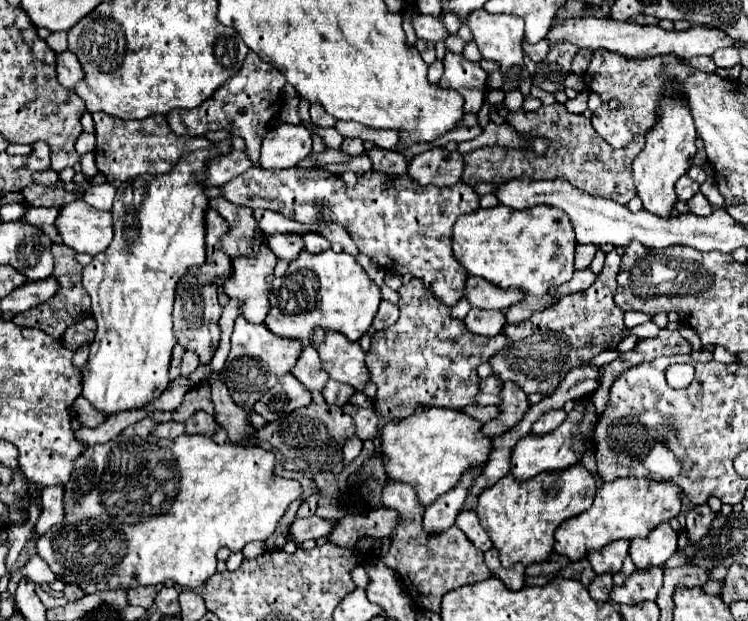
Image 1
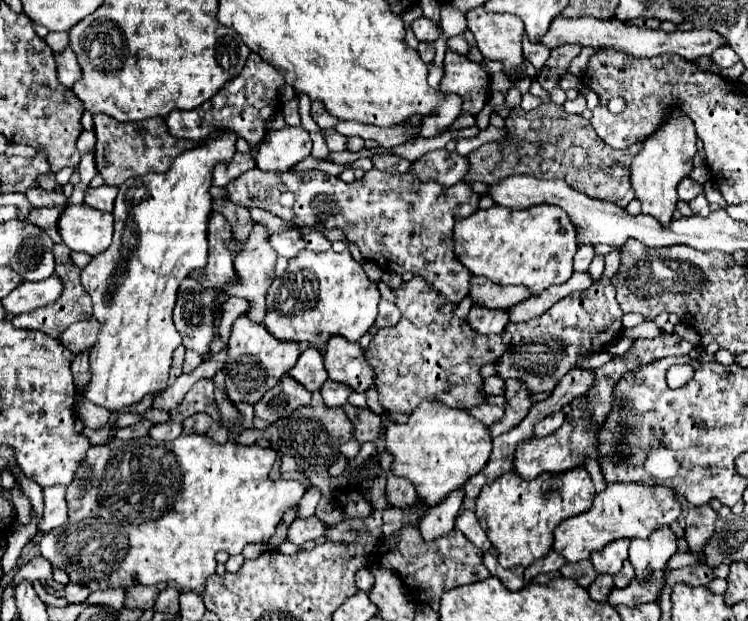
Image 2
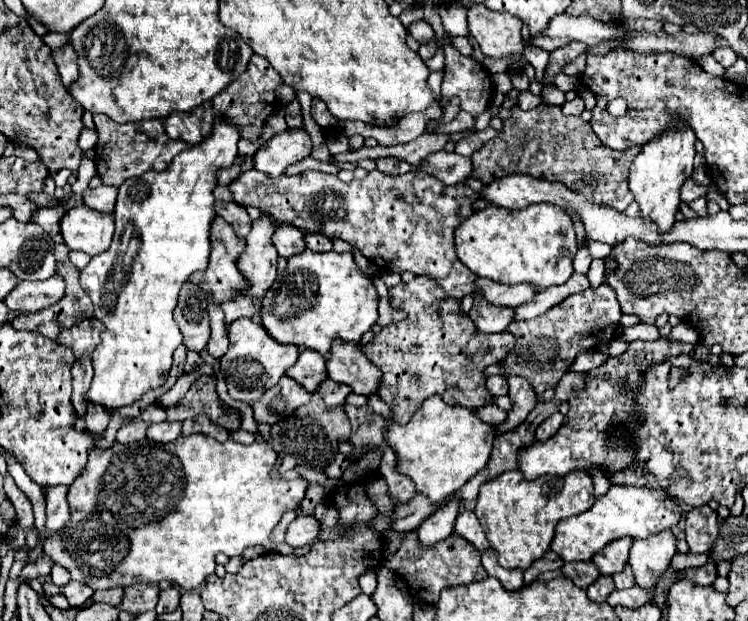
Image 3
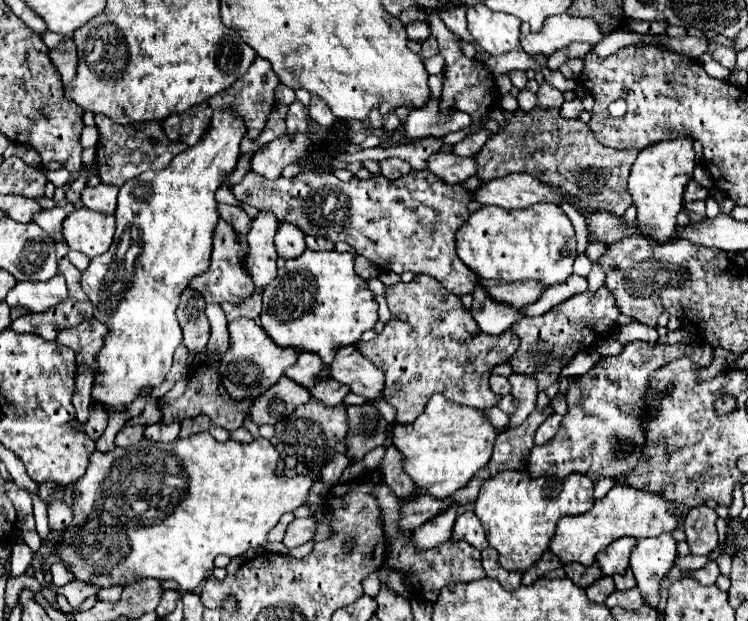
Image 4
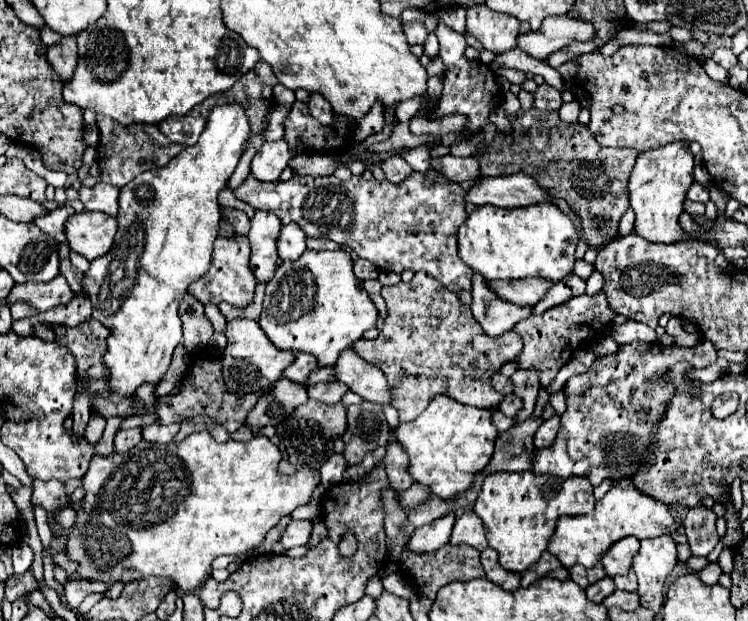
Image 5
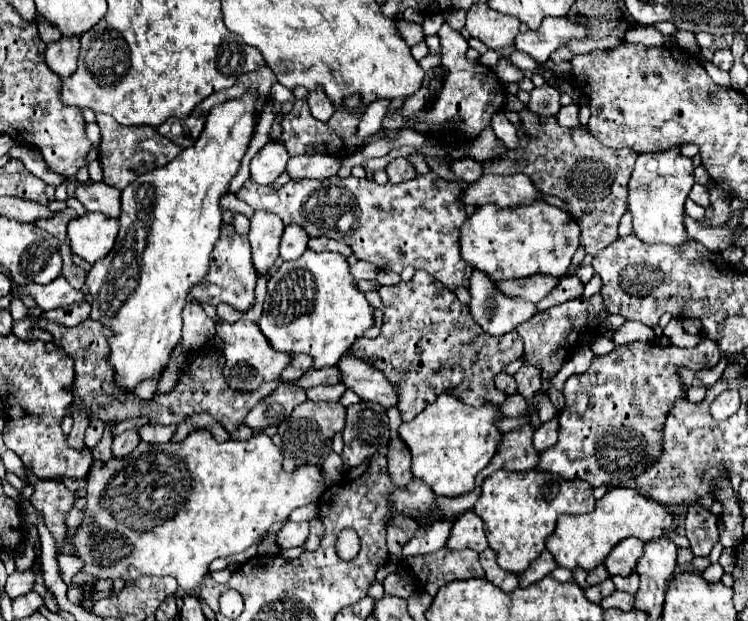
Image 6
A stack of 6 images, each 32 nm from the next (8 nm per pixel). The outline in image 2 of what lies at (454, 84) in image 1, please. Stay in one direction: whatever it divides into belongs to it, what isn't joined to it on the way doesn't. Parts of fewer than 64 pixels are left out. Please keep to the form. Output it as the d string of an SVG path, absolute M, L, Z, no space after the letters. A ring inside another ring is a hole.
M448 48L440 92L458 94L462 98L462 110L478 116L490 98L490 74L478 62Z

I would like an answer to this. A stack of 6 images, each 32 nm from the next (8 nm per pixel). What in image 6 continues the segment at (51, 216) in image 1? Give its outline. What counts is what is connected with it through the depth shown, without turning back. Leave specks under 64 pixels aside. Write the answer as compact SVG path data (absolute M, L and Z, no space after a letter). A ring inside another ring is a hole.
M66 208L64 212L56 212L54 218L50 218L50 220L38 220L36 224L38 224L38 228L42 228L42 230L50 232L52 236L56 236L60 242L66 242L68 240L66 228L68 228L68 222L74 220L74 218L78 218L76 210Z

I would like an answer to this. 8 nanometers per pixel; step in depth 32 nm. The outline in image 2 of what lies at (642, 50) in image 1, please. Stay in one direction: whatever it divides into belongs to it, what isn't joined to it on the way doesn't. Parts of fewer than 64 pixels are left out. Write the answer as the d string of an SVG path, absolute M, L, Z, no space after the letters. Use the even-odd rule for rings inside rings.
M556 16L550 22L548 32L538 40L544 44L548 50L562 46L562 44L582 44L588 48L614 48L620 52L626 52L630 56L658 56L658 54L678 54L686 60L698 60L700 56L710 56L718 46L726 44L718 32L710 30L692 30L692 32L664 32L664 30L648 30L648 28L636 28L628 26L620 20L594 20L590 16L582 18L566 18L566 16Z

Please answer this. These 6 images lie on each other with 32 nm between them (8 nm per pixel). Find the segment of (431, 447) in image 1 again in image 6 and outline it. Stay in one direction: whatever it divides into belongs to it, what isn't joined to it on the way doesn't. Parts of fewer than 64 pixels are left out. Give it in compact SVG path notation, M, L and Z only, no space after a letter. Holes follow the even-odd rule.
M440 394L436 402L428 404L414 420L404 422L398 430L412 452L412 472L422 478L438 496L462 496L474 490L474 480L480 470L488 466L502 442L502 432L494 422L502 418L502 412L494 404L480 408L464 404L452 394Z

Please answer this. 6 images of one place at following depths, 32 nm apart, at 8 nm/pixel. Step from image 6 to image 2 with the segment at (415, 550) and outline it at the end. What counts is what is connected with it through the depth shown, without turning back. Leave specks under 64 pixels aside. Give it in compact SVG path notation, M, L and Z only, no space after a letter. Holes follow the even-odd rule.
M462 488L454 492L454 496L446 496L446 500L438 502L438 506L432 506L428 514L420 520L420 534L426 542L438 540L440 536L446 536L454 528L454 520L458 516L458 510L462 506L464 492Z

